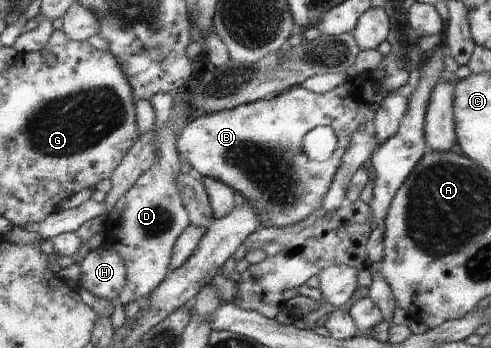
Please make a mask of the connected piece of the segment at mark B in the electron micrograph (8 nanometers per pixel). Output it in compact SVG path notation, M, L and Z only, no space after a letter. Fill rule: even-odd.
M364 71L355 77L347 76L343 85L327 93L315 93L297 86L270 100L259 100L232 110L192 117L178 137L178 152L193 167L197 176L219 179L233 191L242 194L245 202L249 201L257 209L265 227L287 227L307 221L307 217L324 210L325 196L342 168L343 157L351 147L351 137L357 129L363 129L363 125L372 124L383 107L383 101L389 97L390 92L381 87L385 77L384 74L380 76L380 71ZM318 127L331 127L339 144L335 153L322 162L312 160L304 150L305 136Z

